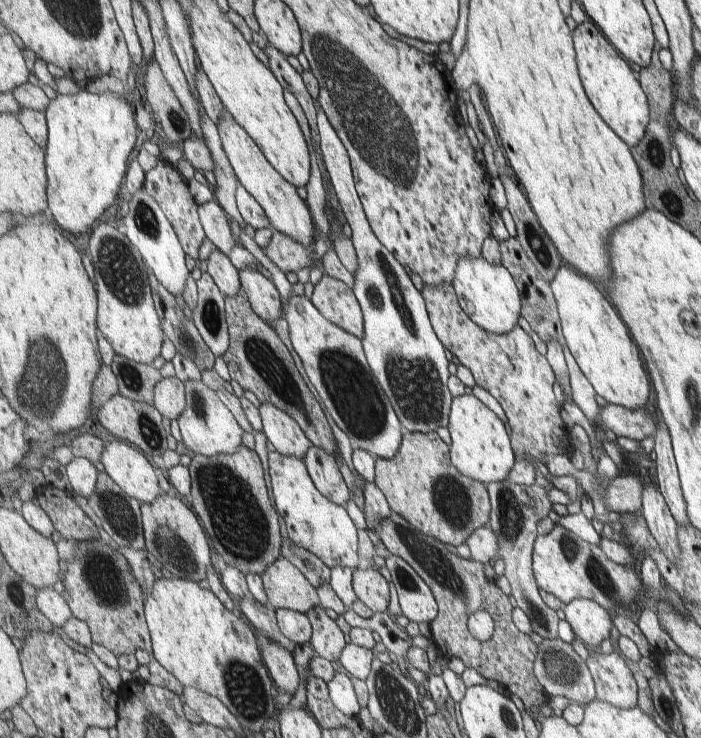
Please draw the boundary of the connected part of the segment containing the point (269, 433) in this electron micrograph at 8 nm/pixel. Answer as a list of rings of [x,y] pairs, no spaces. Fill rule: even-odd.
[[[262,401],[260,406],[264,434],[281,454],[301,459],[311,448],[311,439],[297,421],[271,401]]]

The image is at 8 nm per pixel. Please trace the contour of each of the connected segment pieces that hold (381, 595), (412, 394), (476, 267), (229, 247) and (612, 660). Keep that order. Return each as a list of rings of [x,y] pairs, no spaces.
[[[355,569],[354,589],[361,599],[374,613],[386,613],[389,608],[389,588],[391,584],[379,569]]]
[[[319,98],[318,127],[322,138],[324,162],[334,186],[342,212],[352,230],[352,240],[358,252],[359,270],[353,290],[364,310],[364,349],[371,368],[394,406],[405,431],[430,433],[450,425],[455,397],[449,386],[449,358],[428,311],[424,294],[417,290],[410,271],[377,236],[364,209],[356,187],[352,160],[337,129],[322,109]]]
[[[465,257],[460,260],[453,286],[463,310],[482,329],[504,335],[519,326],[522,316],[523,297],[517,281],[506,266],[493,265],[485,257]]]
[[[217,200],[199,205],[199,214],[206,230],[207,238],[217,249],[226,255],[231,254],[237,246],[231,226],[229,215]]]
[[[614,651],[611,654],[593,653],[586,663],[596,682],[601,701],[613,703],[622,709],[637,707],[639,686],[627,662]]]

